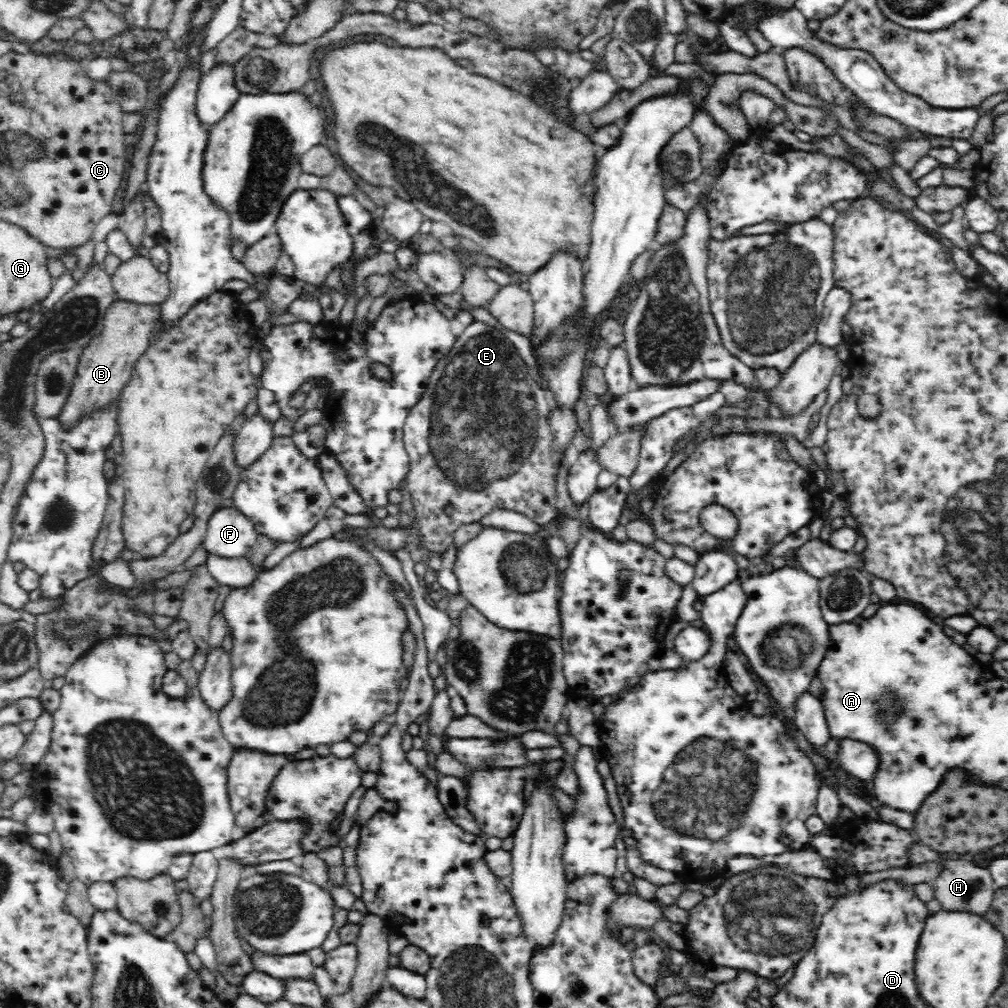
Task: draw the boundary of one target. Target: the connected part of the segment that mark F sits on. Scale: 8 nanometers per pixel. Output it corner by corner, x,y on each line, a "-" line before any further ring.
236,507
219,508
209,518
202,546
212,555
240,558
254,546
259,532

